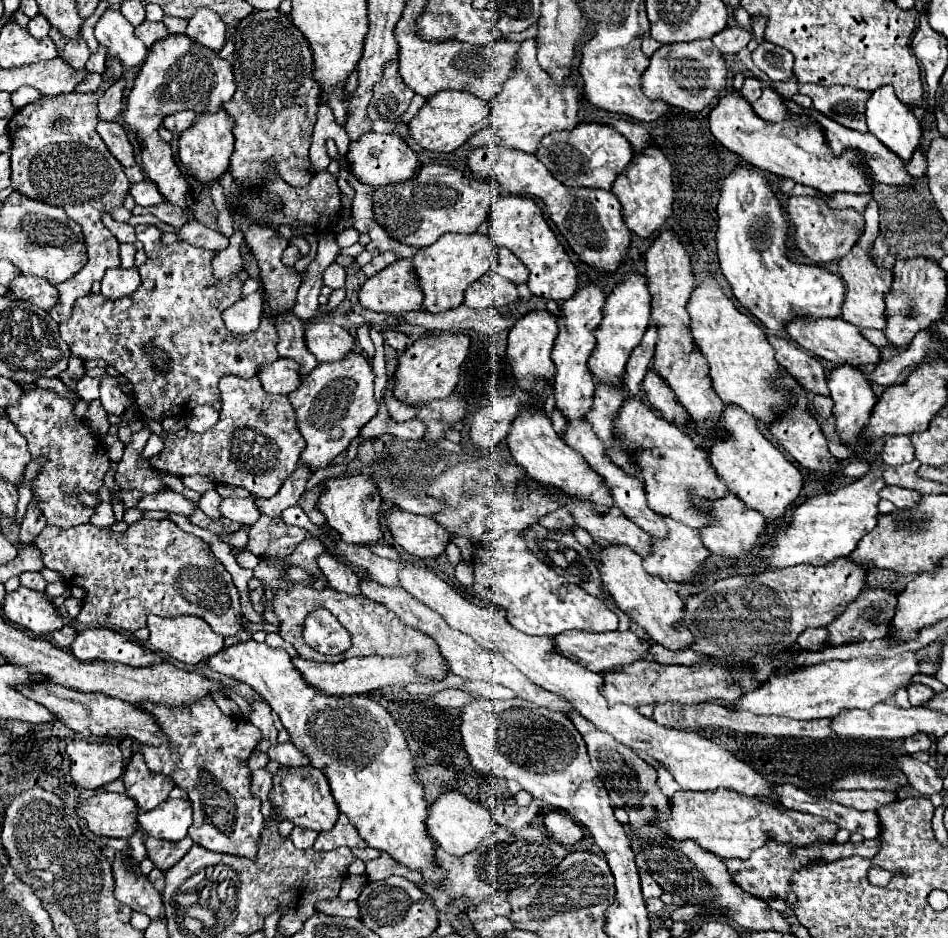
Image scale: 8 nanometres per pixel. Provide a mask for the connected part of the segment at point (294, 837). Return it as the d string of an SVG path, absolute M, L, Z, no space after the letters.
M293 828L291 832L291 842L297 846L297 848L313 848L315 840L317 840L317 832L311 832L311 830L303 830L303 828Z

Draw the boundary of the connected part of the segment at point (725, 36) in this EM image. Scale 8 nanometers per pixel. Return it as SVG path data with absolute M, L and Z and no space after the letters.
M741 26L725 28L713 36L713 44L721 50L721 54L737 54L741 48L749 44L753 34Z

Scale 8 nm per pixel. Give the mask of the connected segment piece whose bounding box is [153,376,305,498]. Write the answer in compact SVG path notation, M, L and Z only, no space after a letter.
M225 376L219 390L223 402L219 422L203 434L189 430L165 434L165 450L153 456L153 466L161 466L175 476L205 474L217 484L241 486L259 498L275 496L285 478L297 468L305 448L289 398L267 394L257 376L249 380Z

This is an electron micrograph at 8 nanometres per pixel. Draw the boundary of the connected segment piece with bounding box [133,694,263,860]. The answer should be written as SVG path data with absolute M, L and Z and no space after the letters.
M211 694L181 706L155 702L139 702L137 706L155 718L169 742L163 746L133 744L137 746L137 752L143 754L149 770L173 778L173 782L187 792L193 804L193 824L189 828L193 842L211 852L253 860L263 830L263 814L259 810L261 800L251 794L247 756L251 756L261 742L261 732L239 716L225 716Z

